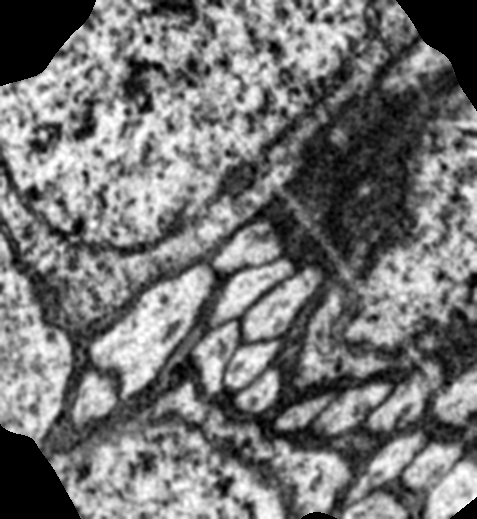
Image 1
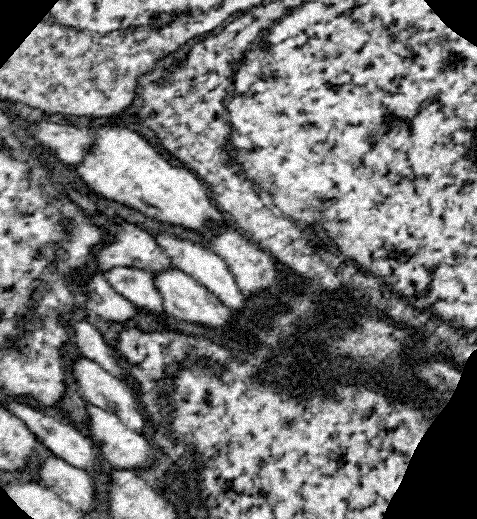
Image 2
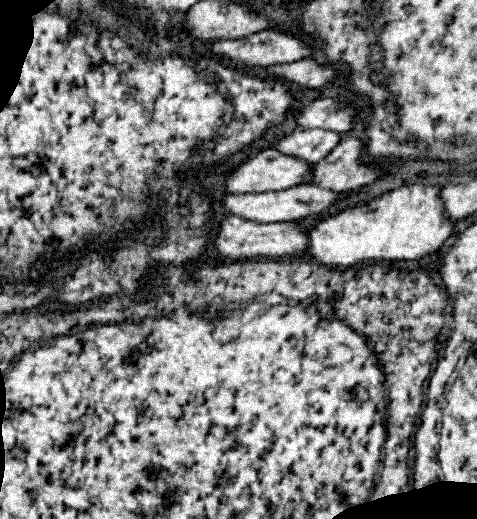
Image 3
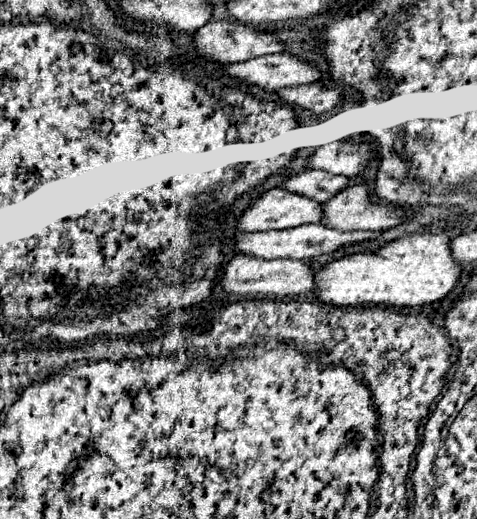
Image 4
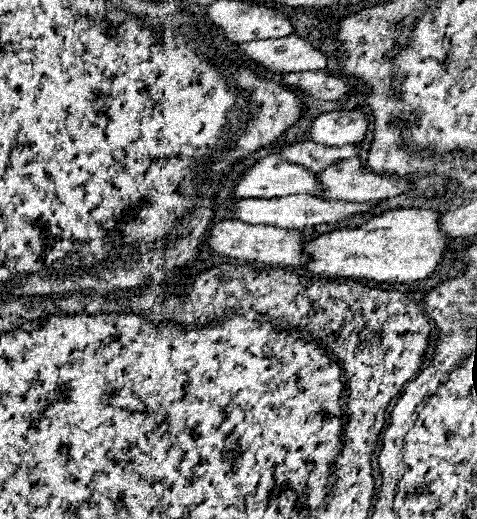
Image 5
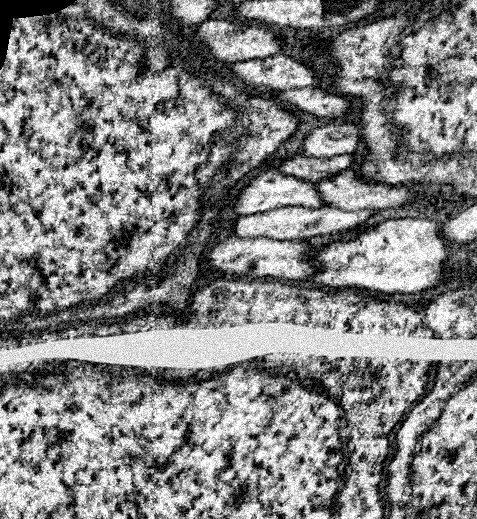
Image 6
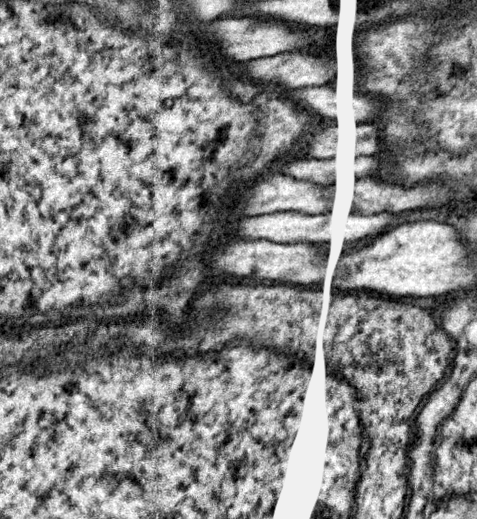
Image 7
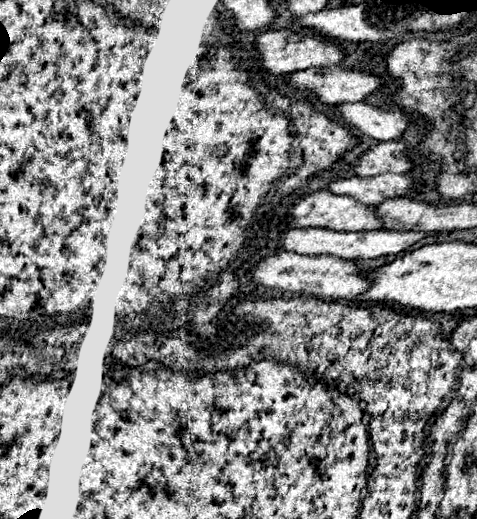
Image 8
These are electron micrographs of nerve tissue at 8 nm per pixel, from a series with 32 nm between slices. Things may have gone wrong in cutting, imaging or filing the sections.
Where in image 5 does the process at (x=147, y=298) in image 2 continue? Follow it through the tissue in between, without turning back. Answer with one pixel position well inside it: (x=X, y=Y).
(x=313, y=156)

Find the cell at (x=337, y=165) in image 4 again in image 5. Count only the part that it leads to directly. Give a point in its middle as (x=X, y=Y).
(x=340, y=129)

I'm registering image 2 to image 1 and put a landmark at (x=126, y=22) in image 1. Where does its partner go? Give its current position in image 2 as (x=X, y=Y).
(x=450, y=103)

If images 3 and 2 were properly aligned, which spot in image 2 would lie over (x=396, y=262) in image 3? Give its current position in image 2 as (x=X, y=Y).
(x=153, y=140)

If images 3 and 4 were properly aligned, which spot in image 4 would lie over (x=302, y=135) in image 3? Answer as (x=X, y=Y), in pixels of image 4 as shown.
(x=305, y=175)

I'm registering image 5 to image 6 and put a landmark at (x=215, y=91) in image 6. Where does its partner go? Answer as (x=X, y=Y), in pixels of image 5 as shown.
(x=229, y=70)

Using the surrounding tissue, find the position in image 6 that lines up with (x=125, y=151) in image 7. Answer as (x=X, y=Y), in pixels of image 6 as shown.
(x=122, y=159)

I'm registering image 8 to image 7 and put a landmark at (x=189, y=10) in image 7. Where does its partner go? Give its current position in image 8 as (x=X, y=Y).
(x=225, y=23)

